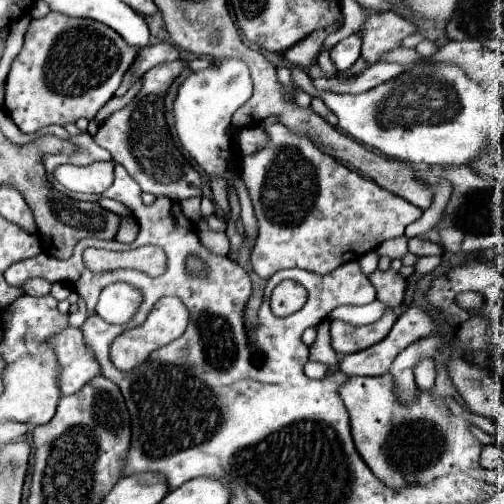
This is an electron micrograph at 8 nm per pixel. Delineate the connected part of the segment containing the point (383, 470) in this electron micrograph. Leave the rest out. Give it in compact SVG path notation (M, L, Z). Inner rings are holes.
M390 375L348 377L346 383L340 385L338 393L350 413L352 439L360 457L386 485L402 487L408 483L430 483L432 479L450 473L454 469L454 459L456 471L478 467L482 443L470 433L468 421L442 409L440 401L436 405L436 397L432 393L420 391L416 403L404 407L394 397Z

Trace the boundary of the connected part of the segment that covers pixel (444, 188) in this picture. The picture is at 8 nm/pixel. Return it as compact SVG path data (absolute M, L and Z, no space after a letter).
M446 181L440 183L440 189L438 189L438 193L436 193L436 197L434 197L434 201L432 201L432 205L430 205L430 209L426 209L426 211L422 213L422 217L420 217L418 221L414 221L414 223L406 229L406 237L408 237L408 239L422 235L422 233L430 231L430 229L436 225L436 221L440 219L440 215L442 215L442 211L444 211L444 205L446 205L450 193L452 193L452 187L450 187Z

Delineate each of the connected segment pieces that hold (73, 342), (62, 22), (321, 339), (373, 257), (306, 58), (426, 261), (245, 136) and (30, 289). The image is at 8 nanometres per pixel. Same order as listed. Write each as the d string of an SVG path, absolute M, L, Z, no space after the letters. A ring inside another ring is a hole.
M64 329L48 339L52 351L60 363L58 387L62 395L72 395L80 391L88 379L100 375L98 361L92 351L84 345L80 329Z
M50 11L28 27L22 51L6 79L4 109L24 133L34 133L48 125L66 125L78 117L92 119L114 95L134 57L136 49L126 45L104 23Z
M322 321L322 323L318 325L318 337L316 337L316 341L310 345L310 355L308 355L308 359L332 367L332 365L336 365L336 353L334 353L332 347L330 347L330 331L328 331L328 325L330 325L328 321Z
M372 251L372 253L366 253L362 259L360 259L360 267L364 271L364 275L370 275L376 271L378 267L378 255Z
M330 29L314 31L312 35L308 35L308 39L300 39L300 43L296 43L296 47L290 47L288 51L282 51L284 59L294 63L294 65L310 65L328 33L330 33Z
M418 257L416 265L414 265L414 273L418 275L426 275L430 271L434 271L440 265L442 257Z
M246 127L238 133L238 139L236 139L242 155L250 155L250 153L258 151L264 145L264 141L266 141L266 135L260 127Z
M28 279L28 281L22 285L24 293L28 293L28 295L32 295L32 297L48 295L48 293L50 293L50 287L52 287L52 283L48 283L46 279Z

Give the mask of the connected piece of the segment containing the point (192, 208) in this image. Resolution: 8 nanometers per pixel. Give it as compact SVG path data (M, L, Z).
M192 197L180 202L182 211L185 216L192 222L196 223L201 218L201 197Z

